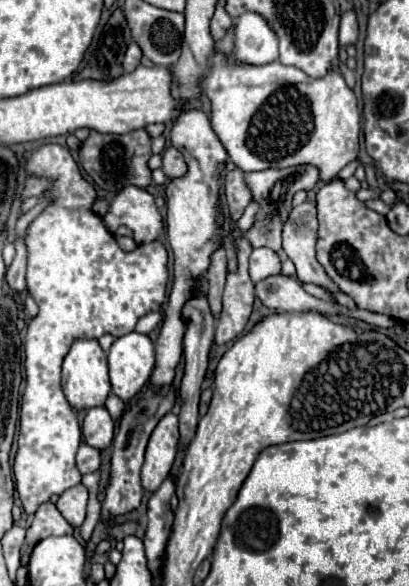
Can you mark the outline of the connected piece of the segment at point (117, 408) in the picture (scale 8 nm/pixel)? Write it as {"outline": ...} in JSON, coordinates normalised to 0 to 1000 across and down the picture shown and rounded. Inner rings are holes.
{"outline":[[[267,671],[262,684],[257,684],[257,695],[267,698],[267,705],[271,705],[271,712],[276,712],[276,715],[291,715],[291,712],[301,708],[301,701],[306,701],[301,684],[296,684],[286,674],[276,674],[276,671]]]}

